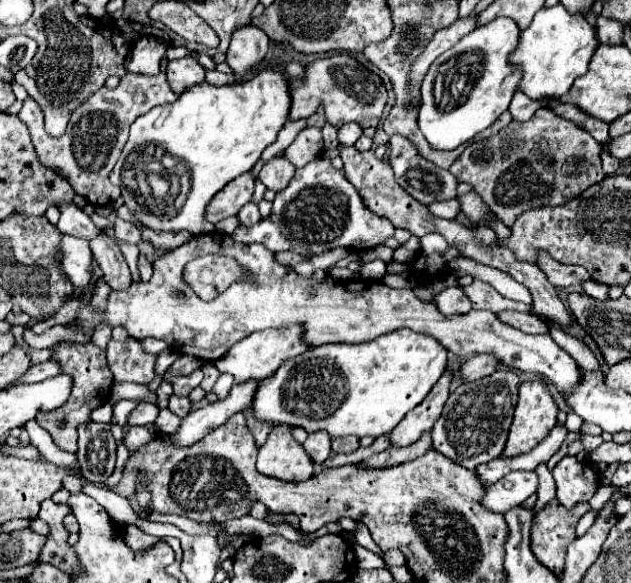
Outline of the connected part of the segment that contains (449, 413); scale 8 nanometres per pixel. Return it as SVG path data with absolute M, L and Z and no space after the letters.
M498 370L490 378L478 382L462 382L450 392L440 418L430 430L432 448L474 474L482 462L502 456L518 402L518 384L520 378L512 370Z

